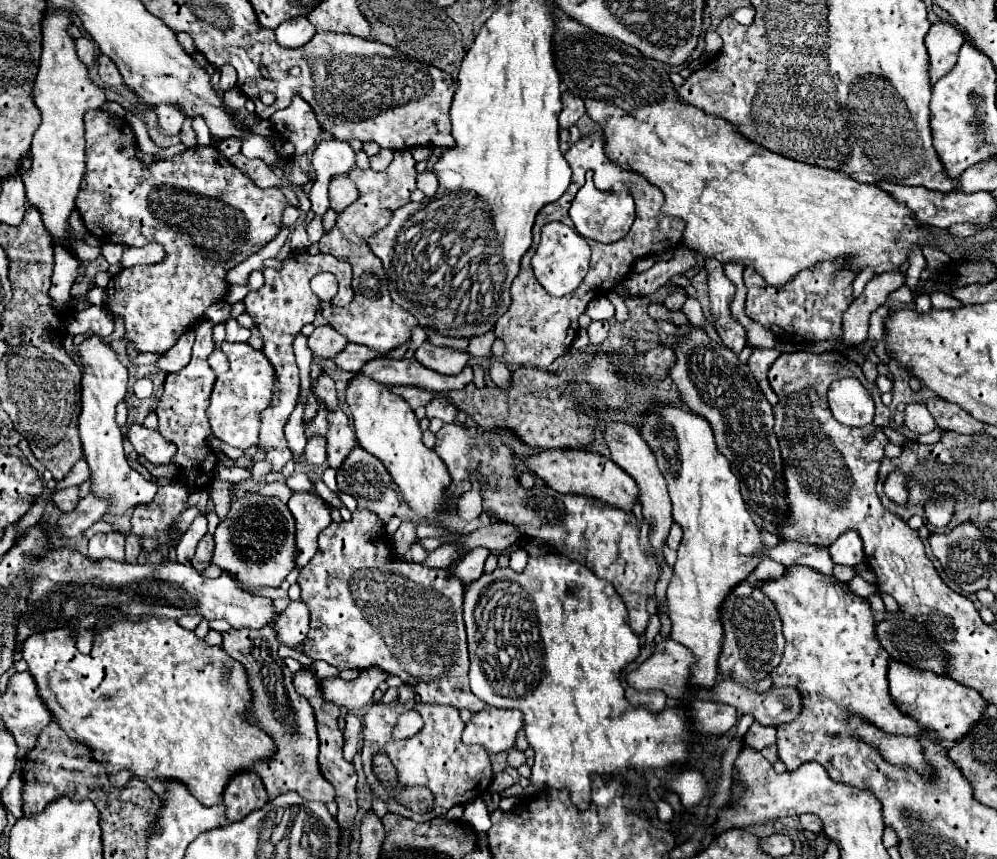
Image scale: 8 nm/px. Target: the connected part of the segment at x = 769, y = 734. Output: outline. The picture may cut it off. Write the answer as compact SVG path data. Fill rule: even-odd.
M753 723L749 731L743 735L743 745L751 747L755 751L761 751L763 747L769 747L775 743L775 727L763 727L759 723Z

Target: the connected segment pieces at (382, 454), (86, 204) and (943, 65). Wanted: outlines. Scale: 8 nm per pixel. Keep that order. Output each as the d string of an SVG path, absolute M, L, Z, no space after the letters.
M357 375L357 379L349 383L345 397L353 415L359 445L387 467L397 491L401 493L403 501L417 513L417 517L441 523L441 513L447 511L445 489L449 487L451 479L439 455L423 445L419 421L415 419L415 413L407 401L391 393L385 385L363 375Z
M87 111L85 113L85 127L87 127L87 179L83 179L83 189L79 189L79 199L75 199L75 205L77 205L77 211L81 213L85 225L87 225L87 231L93 233L99 241L101 241L101 233L103 233L103 239L109 241L109 243L125 243L125 245L133 245L133 247L143 247L147 243L159 243L165 247L167 251L167 257L163 259L163 263L157 263L157 265L137 265L137 267L129 267L129 269L121 269L119 273L115 273L105 289L107 293L107 299L105 299L105 313L109 313L113 319L119 317L123 319L125 323L125 341L133 343L135 351L137 353L165 353L167 349L171 349L177 339L187 333L187 329L193 329L197 323L205 321L207 315L205 311L217 303L217 301L223 301L225 295L227 295L227 271L233 269L235 265L243 263L245 257L257 253L259 249L263 249L281 229L281 211L285 205L289 205L289 201L285 199L285 195L271 187L271 189L259 189L245 173L241 173L237 167L233 167L215 147L191 147L191 149L185 149L181 155L175 155L171 159L159 159L155 163L149 163L149 165L143 165L139 159L137 159L137 143L135 143L135 137L133 137L133 131L129 127L129 123L125 119L119 119L119 117L111 117L109 113L105 111Z
M937 21L935 25L931 25L927 39L925 39L925 45L929 51L929 61L931 61L931 67L929 67L931 83L939 81L941 77L945 77L945 73L951 71L951 67L957 61L963 41L965 41L965 37L959 31L959 27L955 27L953 21L949 21L949 23Z

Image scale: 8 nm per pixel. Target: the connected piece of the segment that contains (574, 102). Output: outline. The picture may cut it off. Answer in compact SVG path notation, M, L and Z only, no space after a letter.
M563 93L561 95L561 103L563 103L563 111L559 115L559 127L561 129L569 129L585 113L585 105L577 97L573 97L571 93Z

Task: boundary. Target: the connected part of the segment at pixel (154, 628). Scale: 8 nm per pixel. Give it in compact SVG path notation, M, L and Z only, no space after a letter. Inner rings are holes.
M149 617L145 621L133 623L133 621L119 619L109 629L105 627L105 629L97 631L97 637L95 637L95 643L93 643L93 649L89 655L81 655L77 651L75 637L69 629L35 633L23 643L21 655L23 655L29 671L35 677L39 697L47 705L47 709L53 715L53 719L57 721L57 725L67 733L69 739L87 745L93 751L95 761L109 763L115 769L115 773L125 769L125 771L131 771L133 777L137 777L137 779L157 779L161 783L179 781L179 783L187 785L189 793L195 795L203 805L215 805L215 803L221 803L223 789L227 787L227 777L231 777L231 773L239 773L239 769L251 769L255 765L255 761L265 761L267 757L271 757L271 753L275 753L275 745L271 745L271 737L267 737L267 733L263 733L263 729L259 729L255 725L255 717L251 717L251 711L249 711L251 709L251 689L247 685L247 671L243 669L243 665L239 665L239 661L231 659L221 647L207 645L193 631L183 629L177 621Z

